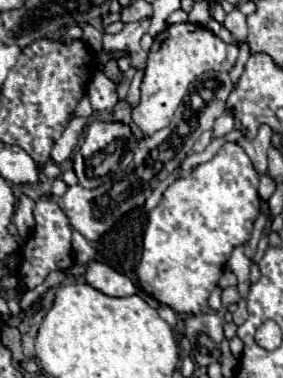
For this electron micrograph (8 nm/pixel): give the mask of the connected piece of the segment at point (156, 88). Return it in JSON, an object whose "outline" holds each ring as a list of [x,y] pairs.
{"outline":[[[184,22],[184,24],[170,24],[164,32],[160,32],[154,38],[154,44],[148,52],[144,78],[140,84],[142,100],[132,110],[134,124],[142,130],[144,136],[152,136],[154,132],[162,130],[170,124],[170,118],[174,116],[174,110],[182,102],[182,96],[190,82],[206,72],[206,70],[232,70],[238,60],[238,46],[226,44],[222,38],[218,38],[212,30],[200,24]]]}

